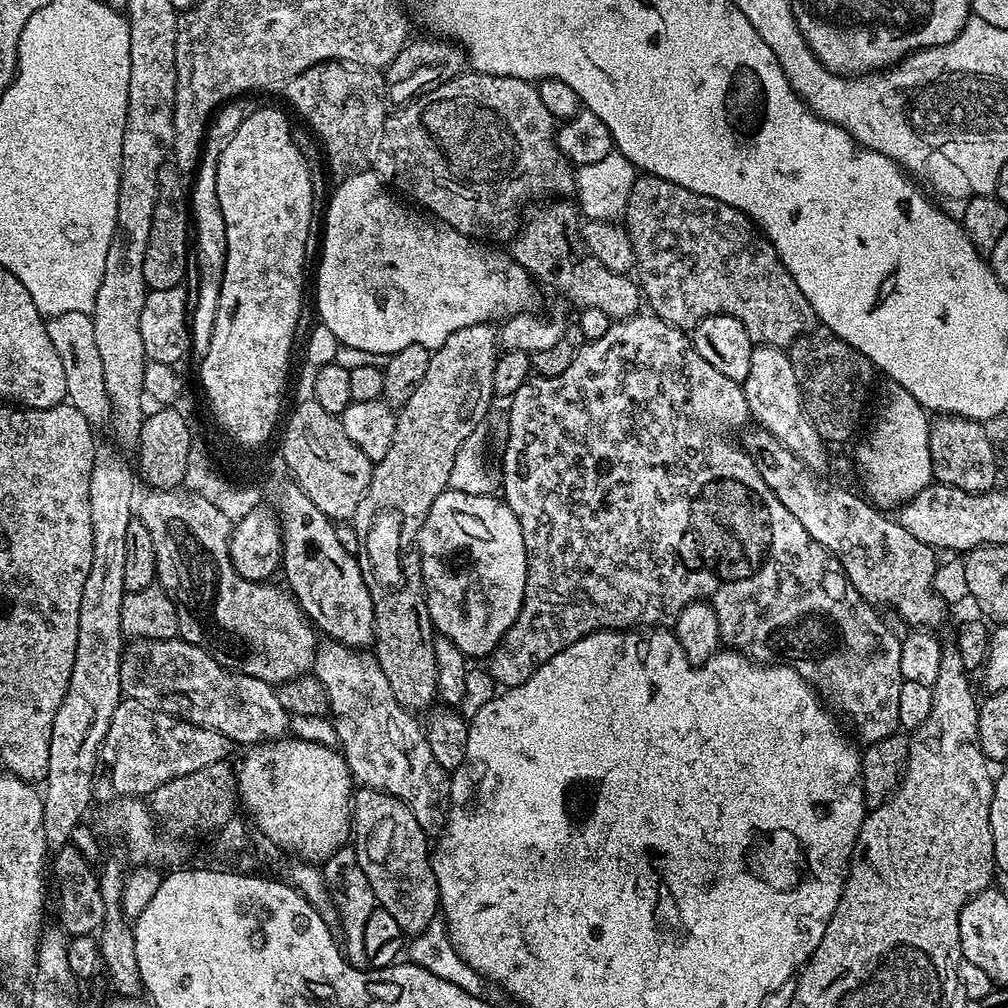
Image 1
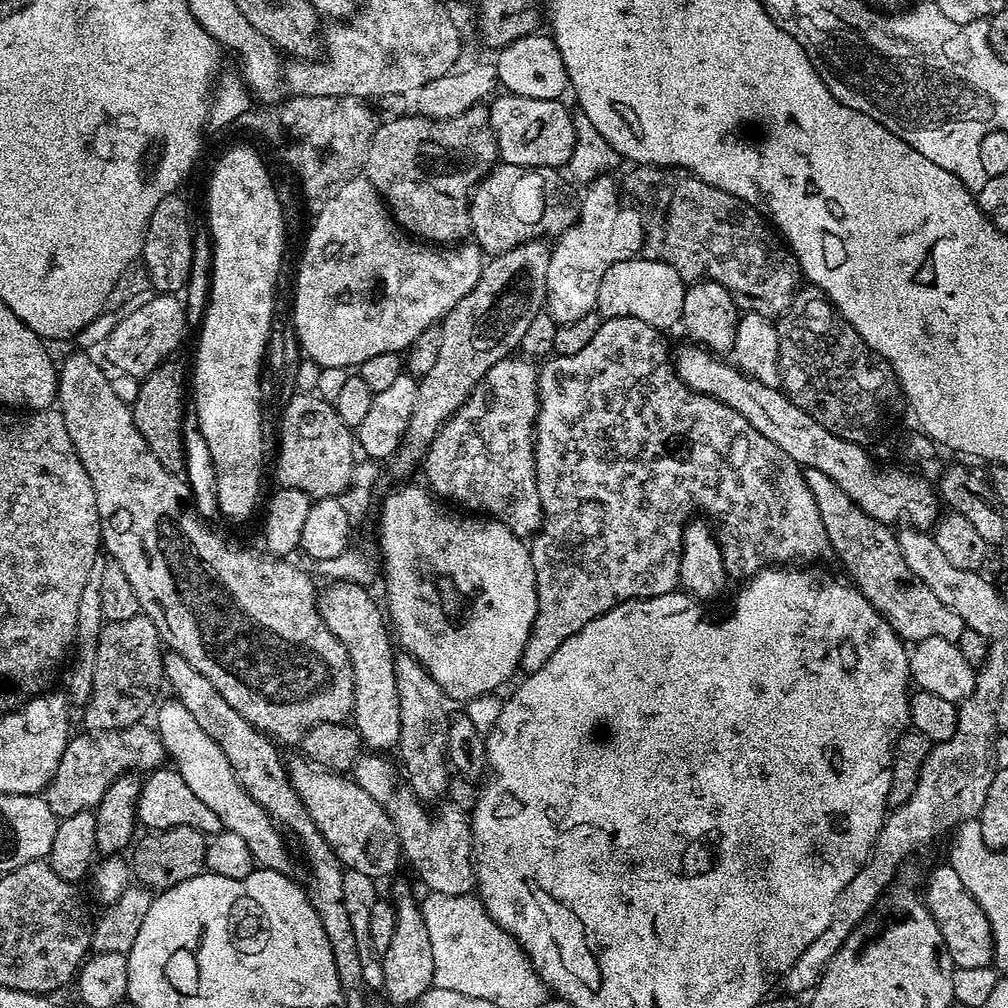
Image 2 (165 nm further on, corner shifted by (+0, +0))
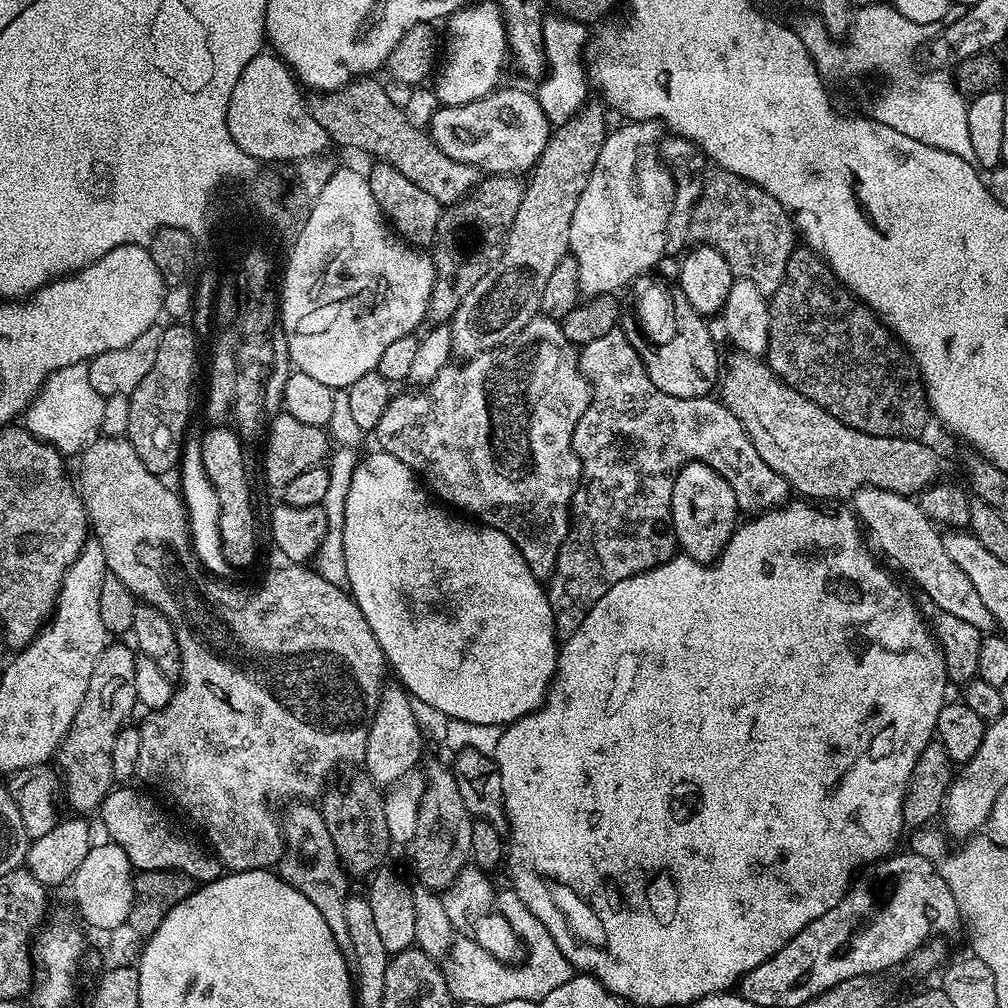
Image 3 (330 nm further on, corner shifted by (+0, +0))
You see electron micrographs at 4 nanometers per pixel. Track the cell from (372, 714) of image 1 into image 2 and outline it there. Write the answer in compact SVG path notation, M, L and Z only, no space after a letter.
M400 790L391 801L390 815L400 839L403 859L416 871L416 876L425 884L425 889L428 892L466 896L476 886L472 821L469 813L463 812L452 803L444 802L440 806L431 816L424 809L427 807L417 800L411 791Z

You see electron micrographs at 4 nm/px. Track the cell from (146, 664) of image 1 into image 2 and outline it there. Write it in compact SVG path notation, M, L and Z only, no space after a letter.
M303 755L289 759L286 767L298 798L302 798L302 806L306 806L314 826L318 826L322 838L326 838L330 850L334 850L345 869L353 868L362 874L381 878L402 864L400 839L385 805L374 802L374 798L347 775L313 764Z

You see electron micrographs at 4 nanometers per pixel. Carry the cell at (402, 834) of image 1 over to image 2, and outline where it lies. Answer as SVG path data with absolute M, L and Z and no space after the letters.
M404 884L392 888L391 899L396 910L394 939L382 953L384 965L383 995L386 994L396 1004L415 1005L416 1000L434 984L434 950L430 950L430 934L426 931L426 918L422 918L420 900L412 897L412 892Z

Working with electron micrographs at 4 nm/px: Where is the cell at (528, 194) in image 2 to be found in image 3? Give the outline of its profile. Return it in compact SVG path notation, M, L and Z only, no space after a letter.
M358 78L339 92L325 92L313 97L310 109L314 121L335 143L337 140L349 150L359 150L377 161L393 164L397 172L410 178L410 182L419 188L425 188L441 205L453 205L477 185L477 167L452 160L425 129L412 126L403 107L399 103L396 105L380 89L376 78Z

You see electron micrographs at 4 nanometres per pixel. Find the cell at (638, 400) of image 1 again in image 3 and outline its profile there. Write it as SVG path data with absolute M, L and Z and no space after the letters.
M623 330L602 334L602 338L583 345L578 355L580 371L594 391L592 403L586 414L582 414L572 439L572 449L580 460L582 483L572 497L568 536L560 547L552 579L546 584L556 634L560 638L574 634L574 630L582 626L586 614L590 614L598 598L602 598L610 586L648 572L677 555L676 534L672 531L672 497L677 491L676 475L683 464L701 460L712 470L724 468L723 479L730 482L737 509L741 513L748 512L744 514L767 512L785 503L790 496L788 480L758 456L746 430L723 402L716 398L710 400L707 395L676 397L664 393L649 378L641 354L636 353Z

